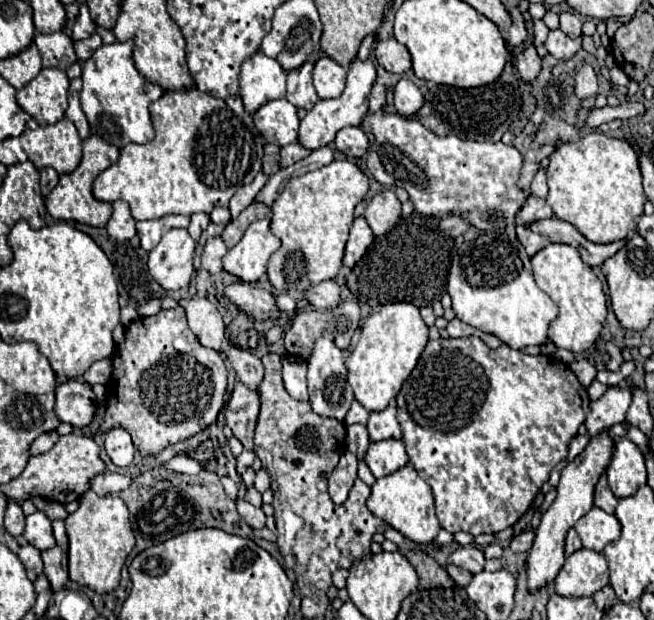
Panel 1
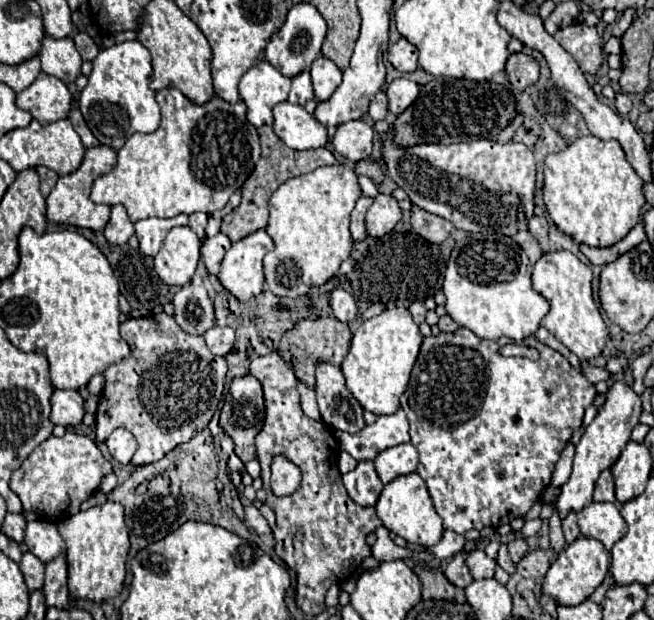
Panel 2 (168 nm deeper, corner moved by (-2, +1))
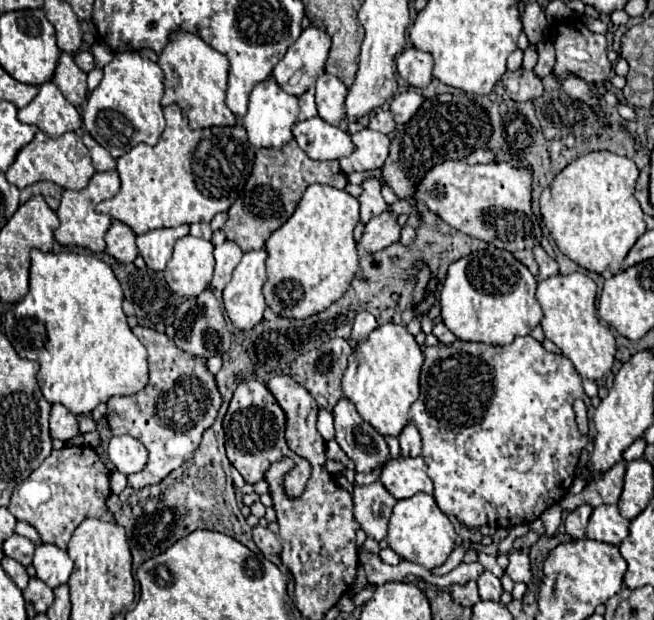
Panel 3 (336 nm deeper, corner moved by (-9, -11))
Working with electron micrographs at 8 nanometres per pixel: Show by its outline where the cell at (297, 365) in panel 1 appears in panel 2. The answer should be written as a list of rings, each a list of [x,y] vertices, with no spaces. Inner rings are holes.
[[[297,382],[297,390],[299,390],[299,396],[301,396],[301,406],[303,406],[303,412],[305,412],[311,420],[319,420],[319,422],[321,422],[315,392],[313,392],[311,388],[307,388],[303,382]]]

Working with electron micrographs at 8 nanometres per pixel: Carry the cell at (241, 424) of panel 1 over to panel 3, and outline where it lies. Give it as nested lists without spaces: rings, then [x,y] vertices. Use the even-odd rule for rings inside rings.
[[[258,380],[240,382],[230,400],[226,418],[224,418],[228,460],[244,476],[244,480],[248,484],[256,484],[258,480],[264,478],[270,464],[280,462],[284,456],[290,456],[294,460],[294,468],[290,472],[286,472],[284,486],[286,486],[286,490],[300,490],[300,492],[288,492],[290,496],[300,498],[304,494],[308,478],[310,478],[310,464],[306,460],[302,460],[300,456],[296,456],[294,452],[290,452],[290,448],[286,448],[284,428],[286,428],[286,418],[282,416],[282,408],[278,408],[278,402],[274,400],[274,396],[266,388],[266,384],[262,384]]]

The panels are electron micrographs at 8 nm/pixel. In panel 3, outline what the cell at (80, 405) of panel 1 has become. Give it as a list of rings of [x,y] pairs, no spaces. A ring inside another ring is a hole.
[[[54,404],[52,412],[50,412],[50,434],[52,434],[52,438],[68,442],[74,436],[78,436],[78,432],[80,432],[78,430],[78,416],[72,414],[66,406]]]

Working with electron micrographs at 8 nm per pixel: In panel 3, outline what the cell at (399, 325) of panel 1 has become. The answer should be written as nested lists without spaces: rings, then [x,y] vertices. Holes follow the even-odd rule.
[[[404,324],[378,326],[350,354],[348,368],[342,378],[342,392],[354,402],[358,414],[370,422],[382,436],[398,436],[408,424],[408,410],[418,398],[418,378],[424,354],[416,338]]]

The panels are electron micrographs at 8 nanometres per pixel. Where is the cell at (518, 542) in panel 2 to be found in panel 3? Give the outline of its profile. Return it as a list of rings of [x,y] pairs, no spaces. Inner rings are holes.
[[[510,552],[510,564],[508,564],[506,572],[508,572],[508,576],[514,582],[524,582],[526,584],[532,578],[528,554],[524,554],[524,552]]]

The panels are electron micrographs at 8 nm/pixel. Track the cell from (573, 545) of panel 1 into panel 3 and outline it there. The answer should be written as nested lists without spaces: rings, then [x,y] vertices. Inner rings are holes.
[[[578,506],[574,512],[568,514],[566,518],[566,534],[570,534],[572,540],[582,540],[586,536],[586,524],[592,514],[590,506]]]

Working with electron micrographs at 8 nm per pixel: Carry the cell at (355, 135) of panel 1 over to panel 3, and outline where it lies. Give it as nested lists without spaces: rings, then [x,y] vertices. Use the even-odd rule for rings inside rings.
[[[364,128],[352,136],[352,142],[354,142],[354,152],[339,160],[346,174],[380,168],[384,164],[388,156],[388,146],[390,146],[390,140],[386,134]]]

